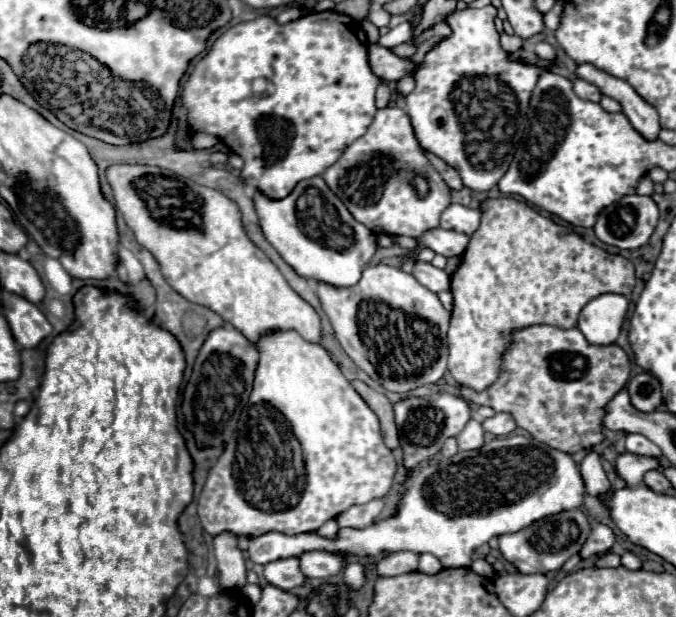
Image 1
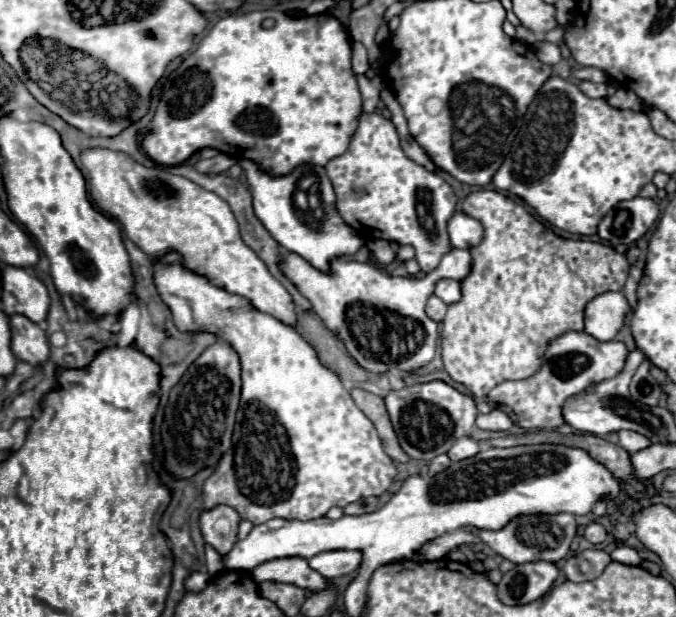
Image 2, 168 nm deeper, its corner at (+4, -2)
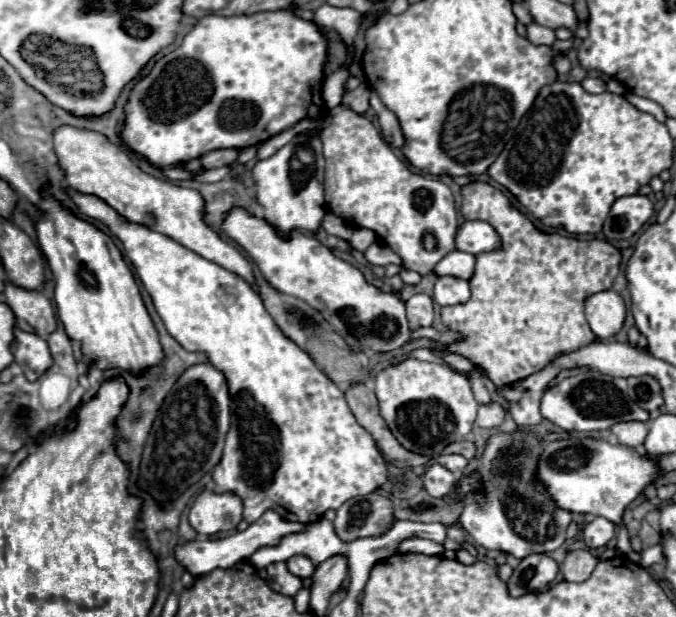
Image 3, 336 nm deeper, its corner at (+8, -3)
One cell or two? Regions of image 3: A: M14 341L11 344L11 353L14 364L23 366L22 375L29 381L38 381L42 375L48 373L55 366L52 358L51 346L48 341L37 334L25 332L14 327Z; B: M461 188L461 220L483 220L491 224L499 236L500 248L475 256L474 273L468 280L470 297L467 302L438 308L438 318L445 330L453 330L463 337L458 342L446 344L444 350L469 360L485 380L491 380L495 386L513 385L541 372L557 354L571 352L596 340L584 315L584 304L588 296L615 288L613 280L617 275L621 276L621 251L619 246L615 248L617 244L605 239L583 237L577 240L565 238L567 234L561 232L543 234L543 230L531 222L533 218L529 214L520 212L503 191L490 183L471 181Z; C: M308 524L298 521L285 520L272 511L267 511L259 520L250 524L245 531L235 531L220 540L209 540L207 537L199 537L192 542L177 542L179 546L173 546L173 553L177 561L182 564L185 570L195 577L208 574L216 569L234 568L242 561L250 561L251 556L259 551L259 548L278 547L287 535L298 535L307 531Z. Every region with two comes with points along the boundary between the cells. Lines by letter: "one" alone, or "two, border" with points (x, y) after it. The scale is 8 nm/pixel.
A: one
B: one
C: one

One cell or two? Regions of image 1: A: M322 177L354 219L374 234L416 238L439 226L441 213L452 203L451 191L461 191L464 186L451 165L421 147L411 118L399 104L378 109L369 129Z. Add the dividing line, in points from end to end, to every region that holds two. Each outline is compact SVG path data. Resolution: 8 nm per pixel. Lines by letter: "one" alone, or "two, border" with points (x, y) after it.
A: two, border (427, 152), (426, 157), (451, 190)

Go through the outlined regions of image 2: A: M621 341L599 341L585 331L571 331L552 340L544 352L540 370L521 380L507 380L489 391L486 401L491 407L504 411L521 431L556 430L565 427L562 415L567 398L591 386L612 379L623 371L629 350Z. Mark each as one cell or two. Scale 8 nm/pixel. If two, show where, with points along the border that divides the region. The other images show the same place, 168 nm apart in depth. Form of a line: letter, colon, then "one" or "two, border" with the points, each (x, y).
A: one

